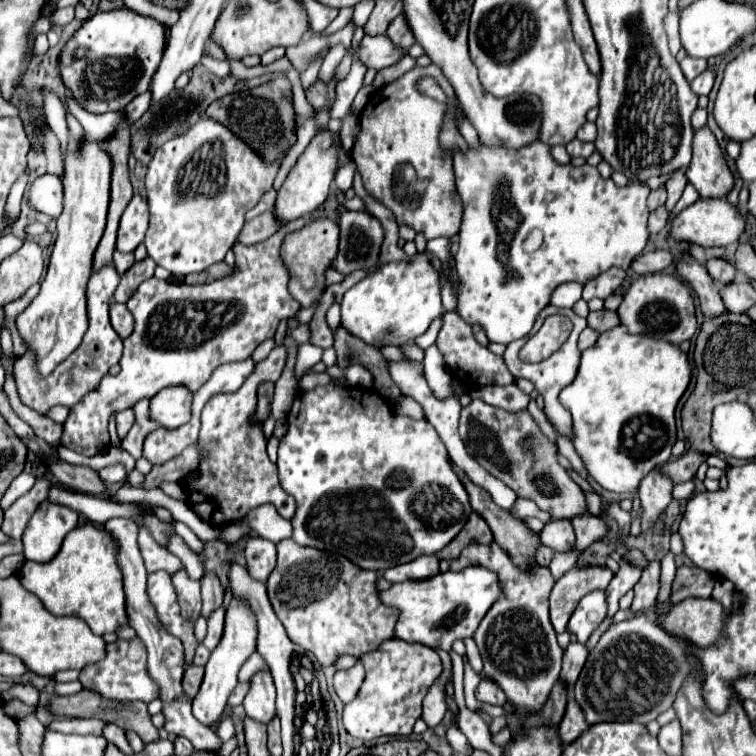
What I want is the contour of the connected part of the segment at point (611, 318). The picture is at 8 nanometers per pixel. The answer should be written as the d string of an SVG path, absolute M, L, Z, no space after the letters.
M596 311L596 313L590 313L588 315L588 327L592 327L594 331L598 333L604 333L604 331L610 331L614 329L616 325L620 325L618 317L616 317L616 311Z

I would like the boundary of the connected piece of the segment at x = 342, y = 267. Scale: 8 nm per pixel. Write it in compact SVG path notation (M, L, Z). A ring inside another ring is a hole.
M344 211L338 225L340 245L332 267L342 275L360 267L374 267L384 237L380 221L368 211Z

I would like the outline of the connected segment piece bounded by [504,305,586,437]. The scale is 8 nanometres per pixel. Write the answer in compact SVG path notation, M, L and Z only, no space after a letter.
M548 305L548 307L544 307L544 309L540 311L540 317L536 319L536 325L534 325L534 329L532 329L530 335L534 335L534 333L538 331L538 327L542 327L544 319L546 319L548 315L554 315L554 313L568 315L568 317L572 319L572 325L574 325L574 329L572 329L568 341L562 345L562 349L558 349L554 355L550 355L548 359L544 359L544 361L540 361L540 363L524 363L524 361L518 357L518 351L520 351L522 345L528 341L528 337L524 337L524 339L518 339L518 341L508 343L506 353L504 353L504 361L506 361L506 365L508 365L508 369L510 369L510 373L512 373L514 377L524 377L524 379L528 379L528 381L534 383L536 391L544 397L546 417L552 421L552 425L554 425L560 433L564 433L566 437L570 437L570 429L568 429L570 417L568 417L568 411L558 403L558 393L560 393L560 389L564 389L566 385L570 385L570 381L574 381L574 377L576 377L576 369L578 369L578 365L580 365L580 351L578 351L578 347L576 347L576 341L578 341L578 335L580 335L580 333L584 331L584 327L586 327L586 319L578 317L572 309L558 309L558 307Z

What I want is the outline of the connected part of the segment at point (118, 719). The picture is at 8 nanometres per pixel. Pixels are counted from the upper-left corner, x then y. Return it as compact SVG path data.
M84 689L80 693L74 693L74 695L66 695L66 697L52 697L52 701L48 703L48 709L50 713L56 713L56 715L72 715L72 717L96 717L96 719L102 719L106 723L116 723L118 727L122 727L124 731L132 729L136 731L144 743L148 741L156 741L158 739L158 729L152 725L150 721L150 715L148 715L148 709L146 709L146 703L140 703L140 701L112 701L112 699L106 699L102 697L100 693L94 693L90 689Z

